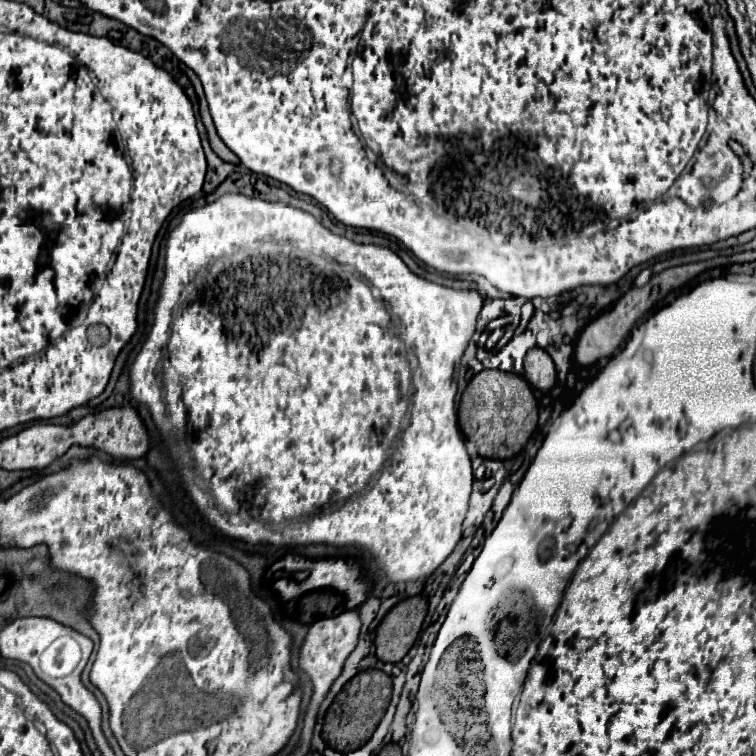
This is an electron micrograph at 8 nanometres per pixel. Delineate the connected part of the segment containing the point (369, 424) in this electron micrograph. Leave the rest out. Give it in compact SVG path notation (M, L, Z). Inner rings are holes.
M224 194L224 196L222 196L222 198L218 198L218 200L216 200L216 202L212 202L212 204L206 204L206 206L202 206L202 208L196 208L196 210L190 210L190 212L188 212L188 214L186 214L186 216L184 216L184 218L182 218L182 222L180 222L180 224L178 224L178 226L176 226L176 228L174 228L174 230L172 230L172 232L170 232L170 238L168 238L168 244L166 244L166 268L164 268L164 282L162 282L162 288L160 288L160 300L158 300L158 304L156 304L156 318L154 318L154 326L152 326L152 330L150 330L150 334L148 334L148 338L146 338L146 342L144 342L144 346L142 346L142 350L140 350L140 354L138 354L138 356L136 356L136 360L134 360L134 364L132 364L132 368L130 368L130 392L132 392L132 396L134 396L134 400L138 400L138 402L142 402L142 404L146 404L146 406L148 406L148 410L150 410L150 414L152 414L152 418L154 418L154 422L156 422L156 426L157 426L157 427L158 427L158 429L159 429L159 430L160 430L160 432L161 432L161 435L162 435L162 438L163 438L163 443L164 443L164 444L165 444L165 445L167 445L167 446L166 446L166 448L168 448L168 452L169 452L169 453L171 453L171 461L172 461L172 462L174 462L174 463L175 463L175 465L176 465L176 467L177 467L177 470L178 470L178 473L179 473L179 476L180 476L180 481L181 481L181 482L182 482L182 484L183 484L183 486L184 486L184 488L185 488L185 489L186 489L186 491L188 491L188 494L189 494L189 496L190 496L190 497L191 497L191 499L192 499L192 500L193 500L193 502L194 502L194 504L195 504L195 505L196 505L196 507L197 507L197 509L198 509L198 510L199 510L199 512L200 512L200 513L201 513L201 514L202 514L202 515L203 515L203 518L204 518L204 520L205 520L205 521L207 521L207 522L208 522L208 523L210 523L210 524L211 524L211 525L212 525L212 526L214 526L214 527L215 527L215 528L218 528L218 530L220 530L220 531L222 531L222 532L223 532L223 533L224 533L224 534L226 534L226 535L228 535L228 536L230 536L230 537L233 537L233 538L237 538L237 539L242 539L242 541L244 541L244 542L246 542L246 543L247 543L247 544L250 544L250 545L251 545L251 546L256 546L256 545L259 545L259 544L274 544L274 546L278 546L278 548L280 548L280 546L288 546L288 544L296 544L296 546L300 546L300 544L330 544L330 546L338 546L338 548L342 548L342 546L352 546L352 548L356 548L356 550L360 550L360 552L366 552L366 554L364 554L364 556L366 556L366 558L368 558L368 560L370 560L370 564L372 564L372 566L374 566L374 568L376 568L376 570L380 570L380 572L382 572L382 574L384 574L384 576L386 576L386 578L388 578L388 580L390 580L390 582L410 582L410 580L418 580L418 578L428 578L428 576L430 576L430 574L432 574L432 572L435 572L435 570L436 570L436 569L437 569L437 568L438 568L438 567L439 567L439 566L440 566L440 564L442 564L442 562L444 562L444 560L446 560L446 558L448 558L448 554L450 554L450 552L452 552L452 550L454 550L454 546L456 546L456 544L458 544L458 540L460 540L460 538L462 538L462 520L464 520L464 516L466 516L466 510L468 510L468 498L470 498L470 492L472 492L472 482L474 482L474 476L472 476L472 466L470 466L470 456L468 456L468 452L466 452L466 446L464 446L464 438L462 438L462 434L460 434L460 428L458 428L458 416L456 416L456 404L454 404L454 396L456 396L456 390L452 390L452 378L454 378L454 370L456 370L456 366L460 366L460 358L462 358L462 354L464 354L464 350L466 350L466 346L468 346L468 340L470 340L470 338L472 338L472 334L474 334L474 326L476 326L476 316L478 316L478 312L480 312L480 308L482 308L482 304L484 304L484 300L480 300L480 296L476 296L476 292L464 292L464 290L452 290L452 288L446 288L446 286L440 286L440 284L434 284L434 282L428 282L428 280L424 280L424 278L420 278L420 276L416 276L416 274L412 274L412 272L410 272L410 270L408 270L408 266L406 266L406 264L404 264L404 262L402 262L402 258L400 258L400 256L398 256L398 255L397 255L397 254L396 254L396 253L394 253L394 252L393 252L393 251L392 251L392 250L388 250L388 248L382 248L382 246L378 246L378 245L374 245L374 244L361 244L361 243L356 243L356 242L354 242L354 241L352 241L352 240L350 240L350 239L348 239L348 238L346 238L346 237L344 237L344 236L340 236L340 235L337 235L337 234L332 234L332 232L330 232L330 230L326 230L326 228L324 228L324 226L322 226L322 224L320 224L320 222L318 222L318 220L316 220L316 218L314 218L314 216L312 216L312 214L308 214L308 212L304 212L304 210L298 210L298 208L292 208L292 206L288 206L288 204L282 204L282 202L268 202L268 201L265 201L265 200L260 200L260 198L256 198L256 197L248 197L248 196L242 196L242 194ZM214 316L216 316L216 318L218 318L218 322L220 322L220 330L214 330ZM388 456L390 456L390 466L388 466L388 468L386 468L386 470L384 470L384 472L380 472L380 476L378 476L378 480L376 480L376 484L374 484L374 486L372 486L372 488L364 488L364 486L366 486L366 484L368 484L368 480L370 480L370 476L372 476L372 474L376 474L376 472L378 472L378 470L380 470L380 468L382 468L382 466L384 466L384 464L386 464L386 460L388 460Z

